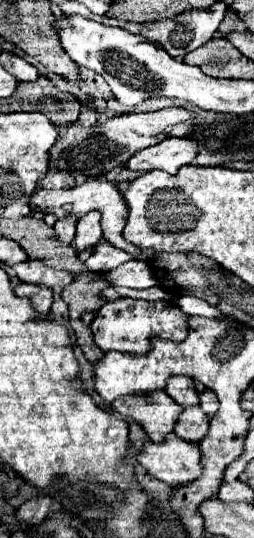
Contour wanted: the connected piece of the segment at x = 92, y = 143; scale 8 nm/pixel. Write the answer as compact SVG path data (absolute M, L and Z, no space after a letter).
M165 108L145 114L121 114L97 128L69 126L65 132L59 132L57 142L49 150L49 168L69 172L73 176L81 174L85 178L101 176L117 166L125 166L129 158L143 148L163 142L167 136L189 136L193 132L193 114L185 108Z

